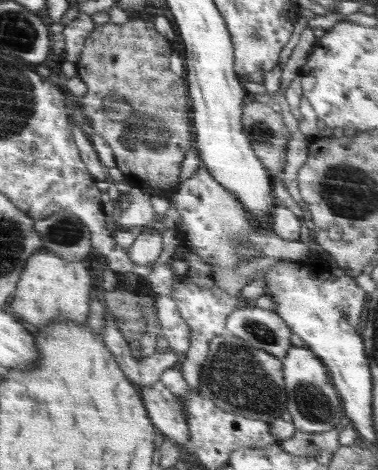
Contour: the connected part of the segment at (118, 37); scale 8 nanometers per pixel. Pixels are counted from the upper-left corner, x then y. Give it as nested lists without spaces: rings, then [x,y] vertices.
[[[134,17],[132,20],[125,22],[124,24],[106,23],[102,26],[96,26],[95,29],[87,36],[84,47],[80,52],[80,59],[75,63],[77,76],[82,79],[82,82],[86,83],[86,94],[80,98],[80,103],[83,104],[83,110],[87,118],[90,120],[90,125],[93,130],[102,136],[113,150],[115,162],[117,167],[122,171],[125,176],[125,180],[130,183],[132,187],[136,187],[150,193],[152,196],[162,195],[173,192],[173,189],[178,186],[177,180],[181,171],[183,160],[187,156],[188,150],[190,150],[190,144],[194,140],[194,134],[190,132],[190,124],[193,120],[190,120],[190,100],[188,100],[188,87],[189,84],[184,82],[183,78],[178,78],[174,72],[170,72],[170,64],[168,64],[168,58],[172,54],[172,48],[170,43],[166,40],[162,33],[159,33],[155,28],[144,26],[140,22],[140,18]]]

